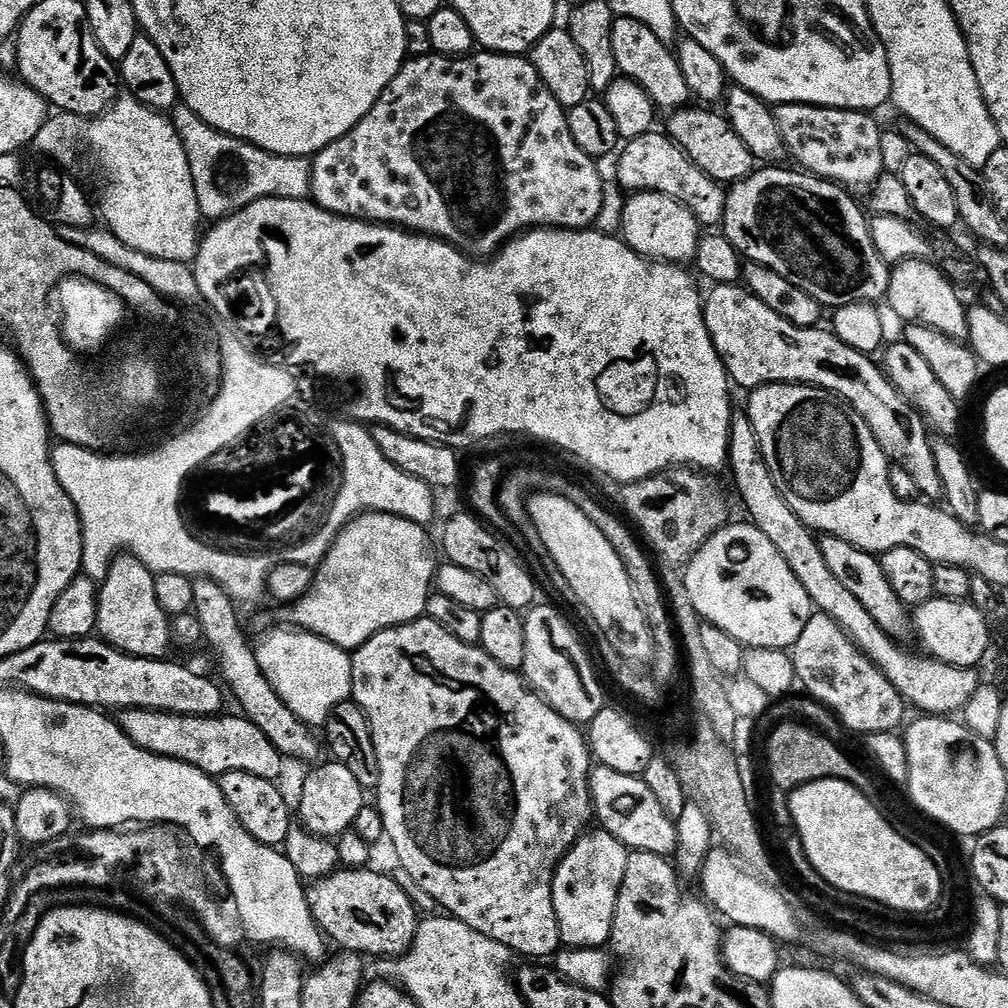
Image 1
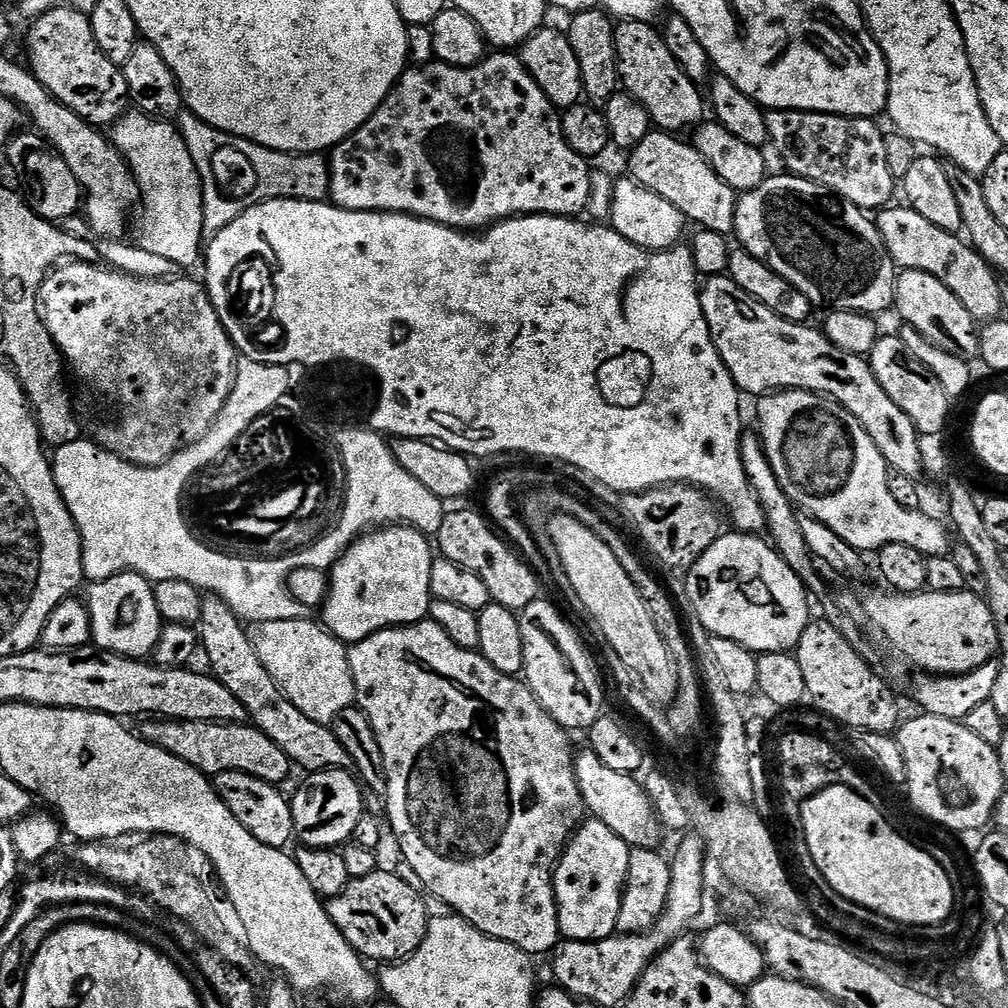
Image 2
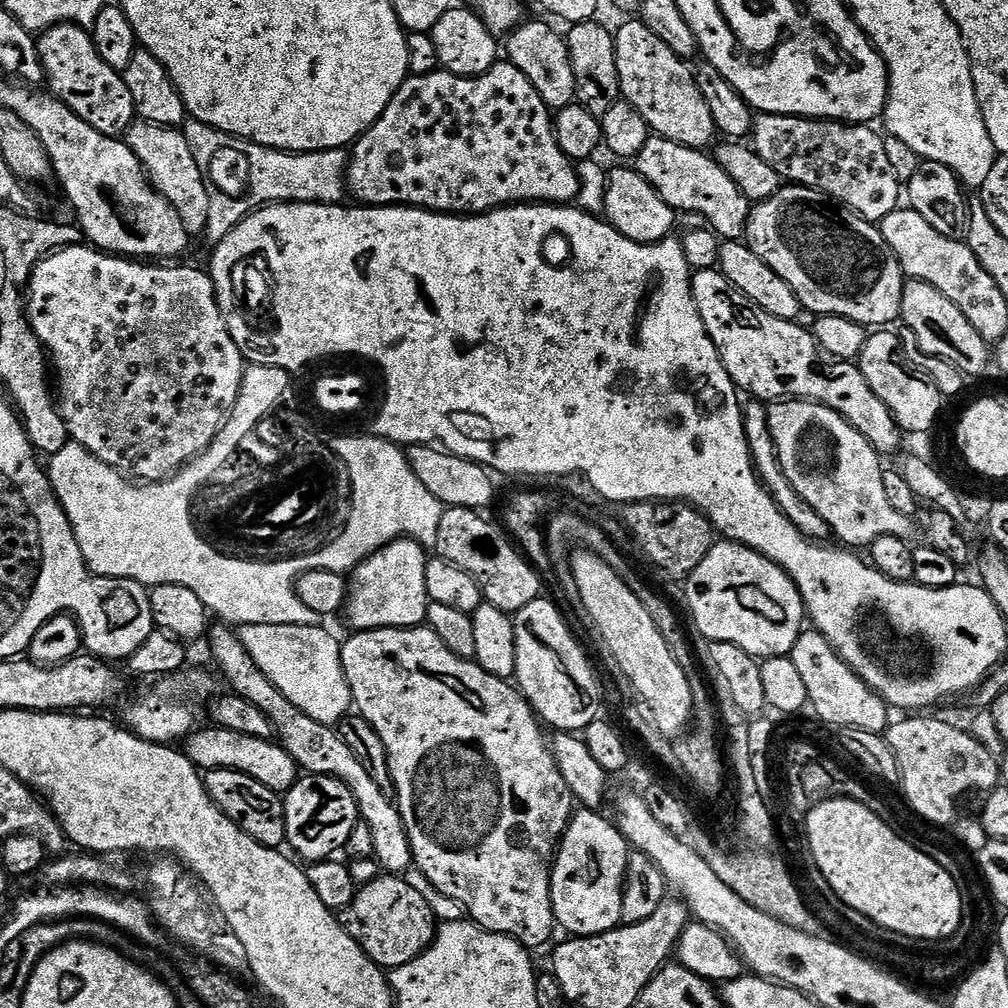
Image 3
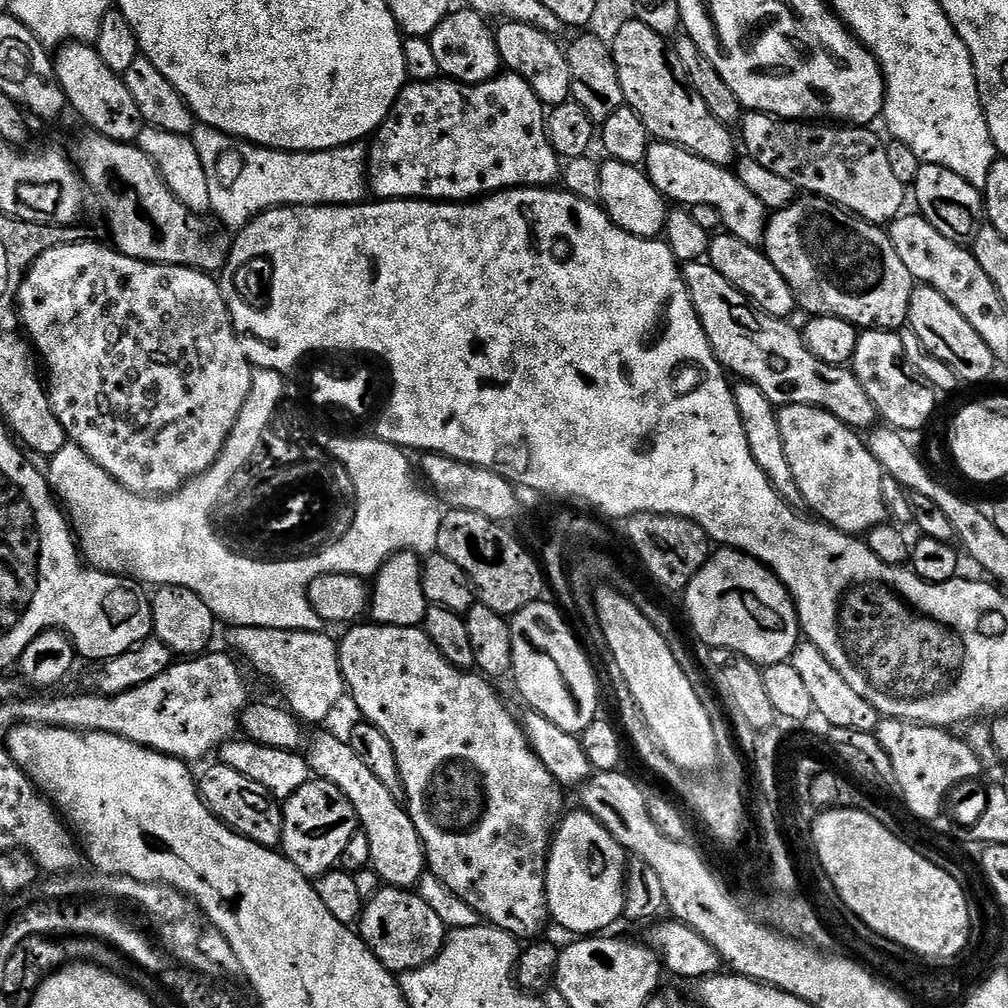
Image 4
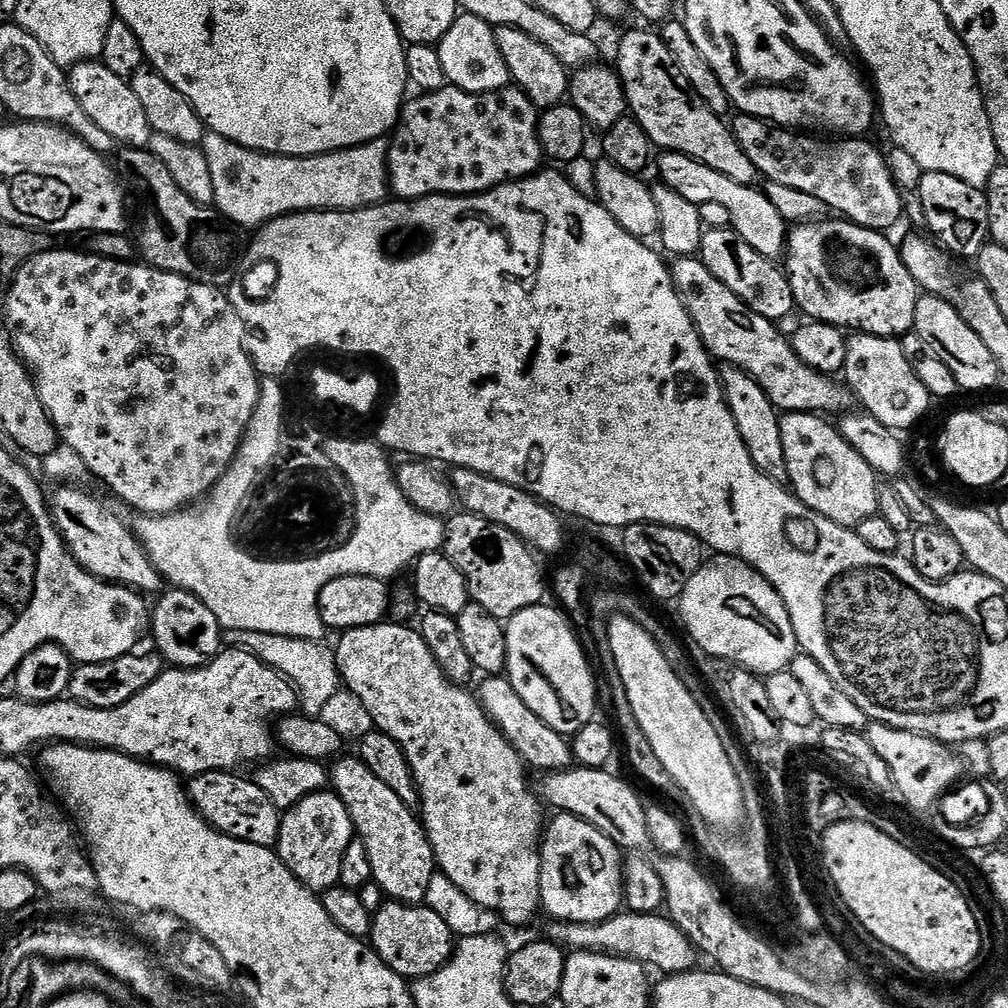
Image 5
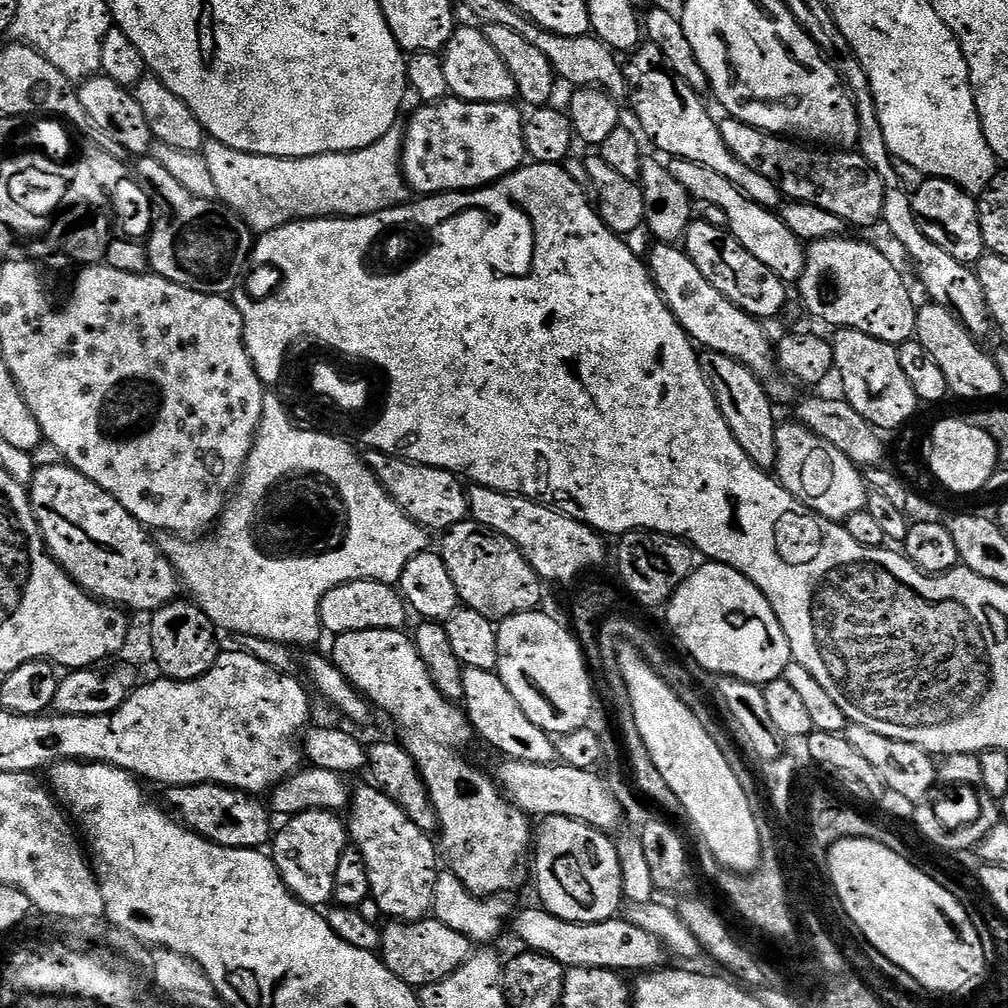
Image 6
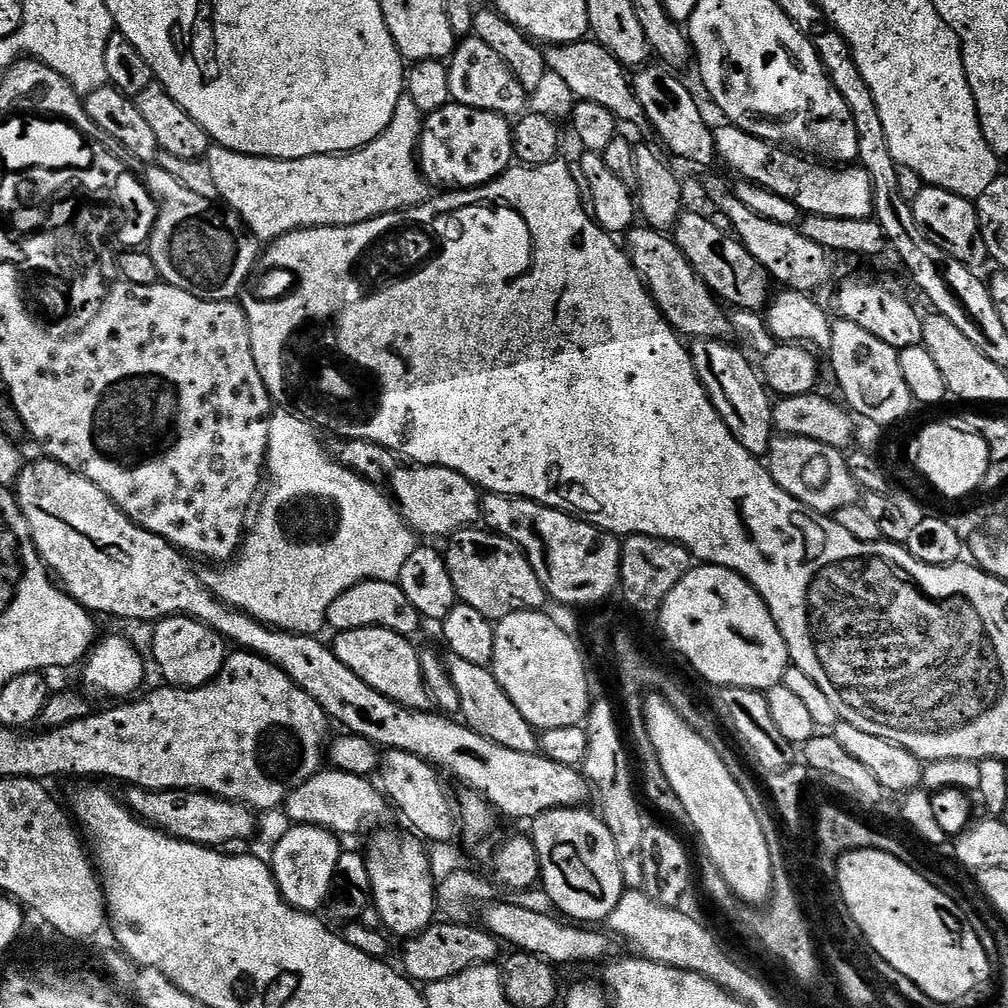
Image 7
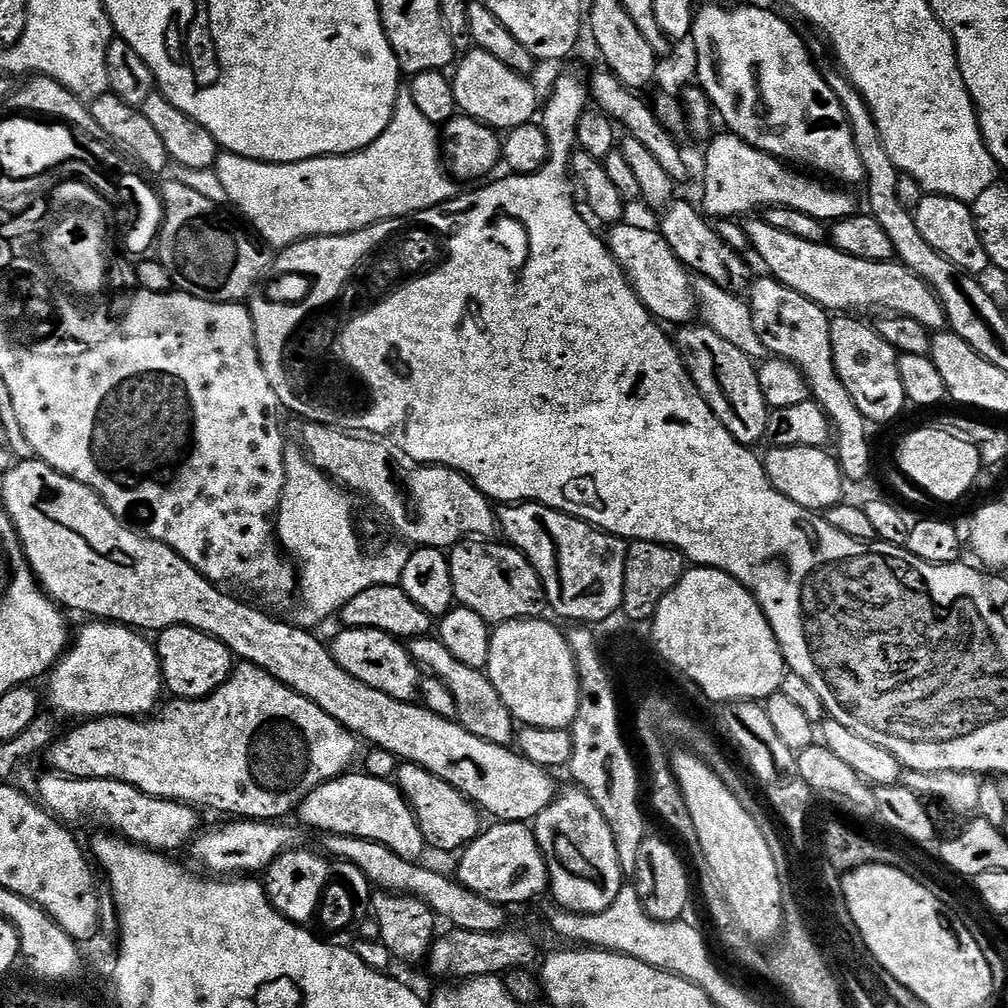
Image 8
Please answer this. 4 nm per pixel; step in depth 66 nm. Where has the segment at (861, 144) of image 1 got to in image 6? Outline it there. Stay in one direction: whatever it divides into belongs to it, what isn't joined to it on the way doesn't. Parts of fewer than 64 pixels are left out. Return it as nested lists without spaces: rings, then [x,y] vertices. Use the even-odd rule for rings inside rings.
[[[731,118],[721,119],[719,125],[722,138],[734,155],[762,178],[770,178],[770,182],[774,182],[774,186],[778,186],[789,201],[822,206],[822,210],[838,214],[838,218],[849,225],[872,226],[881,221],[885,188],[875,170],[859,152],[828,151],[816,146],[805,146],[795,139],[763,132],[746,122]]]

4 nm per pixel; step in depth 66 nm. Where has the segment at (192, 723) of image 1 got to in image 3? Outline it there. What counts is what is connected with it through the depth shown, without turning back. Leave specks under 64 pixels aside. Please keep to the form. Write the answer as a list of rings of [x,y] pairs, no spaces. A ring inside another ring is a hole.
[[[215,726],[202,728],[193,731],[186,740],[186,745],[188,744],[186,755],[197,768],[201,770],[229,768],[235,772],[246,774],[250,778],[262,782],[262,786],[281,794],[289,792],[296,784],[298,769],[294,758],[290,758],[288,751],[279,742],[250,738],[250,734],[238,734],[234,730]]]

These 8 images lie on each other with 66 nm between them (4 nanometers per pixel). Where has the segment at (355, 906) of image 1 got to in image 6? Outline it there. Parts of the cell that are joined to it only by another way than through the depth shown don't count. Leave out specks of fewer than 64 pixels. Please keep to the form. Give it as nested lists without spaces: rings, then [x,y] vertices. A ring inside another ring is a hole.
[[[433,916],[415,921],[391,921],[388,924],[387,927],[383,927],[381,933],[381,943],[379,946],[381,960],[392,974],[401,978],[407,985],[413,988],[432,985],[434,982],[448,977],[449,974],[460,968],[469,959],[474,950],[473,944],[465,935],[448,928],[448,926],[442,924]]]

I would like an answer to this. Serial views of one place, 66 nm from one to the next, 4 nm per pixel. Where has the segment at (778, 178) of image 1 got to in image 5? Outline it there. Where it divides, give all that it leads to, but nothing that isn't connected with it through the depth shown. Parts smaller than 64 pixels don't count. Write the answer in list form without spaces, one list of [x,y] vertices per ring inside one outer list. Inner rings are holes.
[[[825,218],[822,220],[811,220],[809,224],[797,224],[787,233],[786,236],[786,275],[792,293],[796,299],[796,308],[799,311],[804,311],[809,321],[821,320],[824,324],[832,324],[836,328],[845,330],[859,330],[866,336],[891,336],[893,338],[903,338],[914,329],[914,310],[918,299],[918,289],[914,278],[910,274],[910,270],[906,270],[906,266],[900,257],[899,247],[895,243],[891,244],[887,240],[888,237],[883,231],[863,228],[858,224],[854,224],[849,219],[845,218]]]

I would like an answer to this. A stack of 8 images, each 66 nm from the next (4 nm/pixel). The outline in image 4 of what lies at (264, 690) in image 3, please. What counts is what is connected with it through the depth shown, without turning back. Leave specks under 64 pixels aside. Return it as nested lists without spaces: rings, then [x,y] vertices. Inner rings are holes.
[[[320,732],[313,740],[311,737],[307,741],[306,759],[308,768],[312,771],[315,779],[332,782],[334,786],[338,786],[342,790],[342,794],[353,804],[359,820],[359,831],[364,832],[366,838],[370,838],[370,858],[372,859],[370,868],[380,876],[383,883],[389,888],[415,889],[426,873],[426,861],[420,835],[414,822],[408,817],[407,807],[404,804],[394,802],[394,797],[387,792],[386,786],[382,786],[381,780],[364,765],[362,758],[358,758],[358,754],[354,754],[347,739],[340,737],[339,740],[332,732]]]

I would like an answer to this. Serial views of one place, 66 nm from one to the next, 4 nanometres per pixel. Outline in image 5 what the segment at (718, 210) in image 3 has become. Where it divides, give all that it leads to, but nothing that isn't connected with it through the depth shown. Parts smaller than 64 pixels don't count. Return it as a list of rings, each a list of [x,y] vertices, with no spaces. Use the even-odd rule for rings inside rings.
[[[665,151],[660,160],[659,183],[664,184],[670,190],[682,194],[686,202],[694,202],[696,205],[708,202],[716,202],[725,209],[730,218],[730,227],[733,232],[740,235],[758,254],[766,259],[776,262],[786,252],[786,221],[778,210],[774,210],[774,204],[770,202],[767,193],[759,187],[739,184],[726,174],[718,174],[718,170],[710,170],[702,162],[690,158],[681,152]]]

